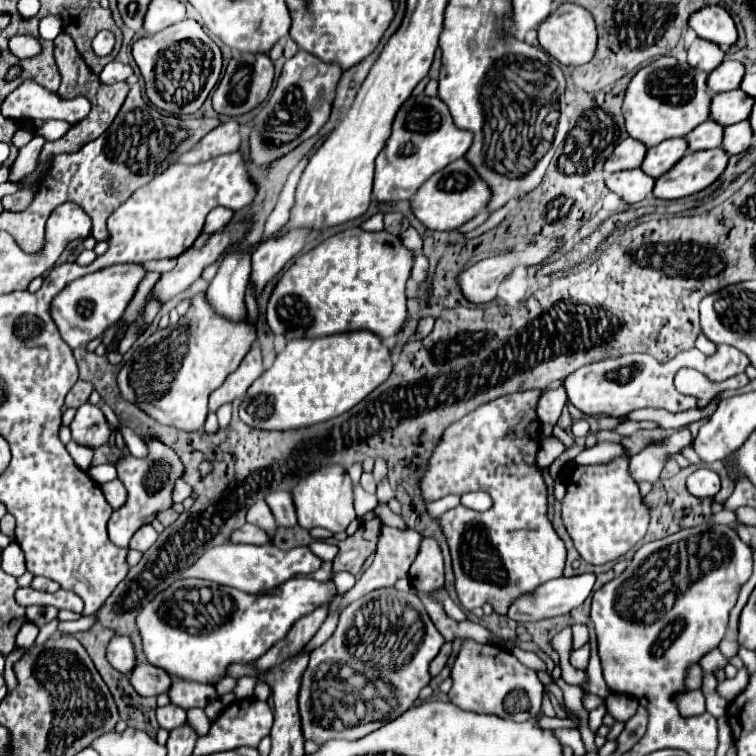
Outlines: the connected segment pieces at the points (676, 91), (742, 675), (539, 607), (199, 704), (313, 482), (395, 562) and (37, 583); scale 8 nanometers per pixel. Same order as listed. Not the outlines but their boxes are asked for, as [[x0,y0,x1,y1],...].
[[624,56,710,148],[716,666,748,702],[508,574,594,624],[168,678,218,710],[294,466,356,532],[328,524,420,614],[32,576,60,592]]

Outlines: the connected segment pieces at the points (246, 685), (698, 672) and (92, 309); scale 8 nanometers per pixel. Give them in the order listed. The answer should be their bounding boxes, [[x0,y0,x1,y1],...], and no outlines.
[[234,676,258,700],[684,664,702,690],[52,264,146,348]]

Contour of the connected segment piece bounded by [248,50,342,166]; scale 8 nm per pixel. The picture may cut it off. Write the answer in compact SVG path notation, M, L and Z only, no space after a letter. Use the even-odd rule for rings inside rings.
M300 50L296 56L286 60L282 74L268 104L254 116L250 126L250 158L262 166L284 156L300 142L314 136L328 120L330 106L336 92L336 82L340 80L340 70L336 64L326 66L322 60ZM314 68L314 74L310 70Z

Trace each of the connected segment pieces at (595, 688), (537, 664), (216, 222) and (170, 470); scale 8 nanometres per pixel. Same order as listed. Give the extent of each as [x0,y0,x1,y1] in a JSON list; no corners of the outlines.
[[582,624,610,698],[512,648,547,672],[204,208,234,234],[108,440,184,548]]

